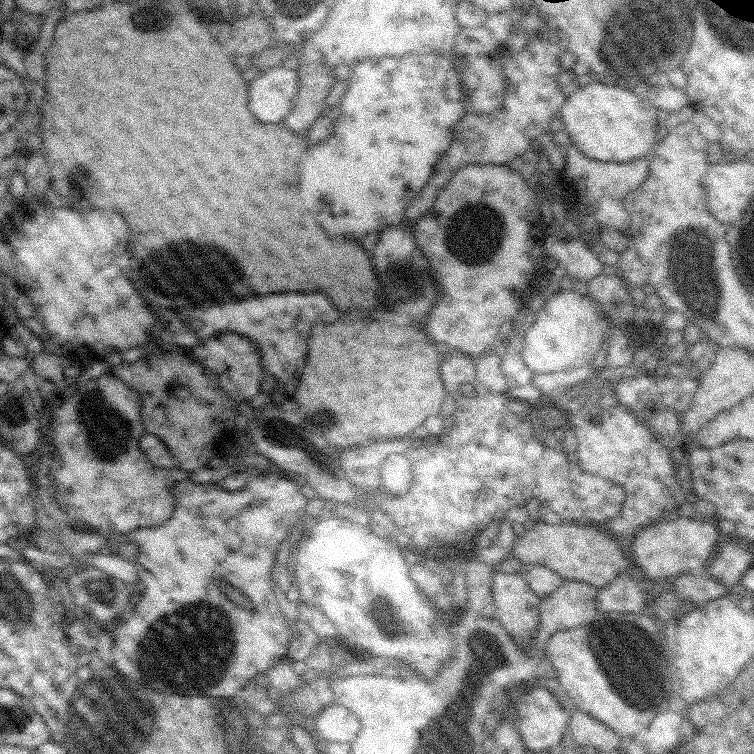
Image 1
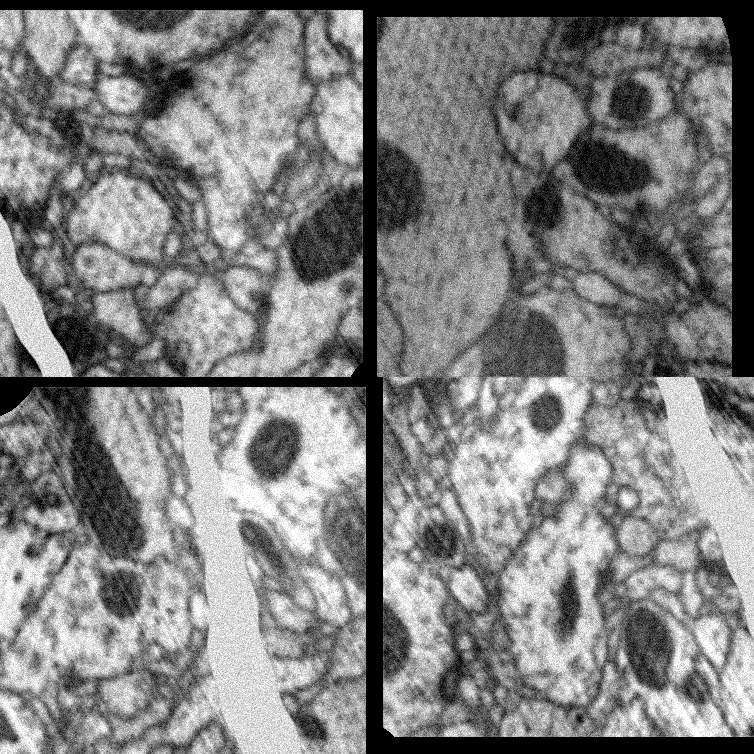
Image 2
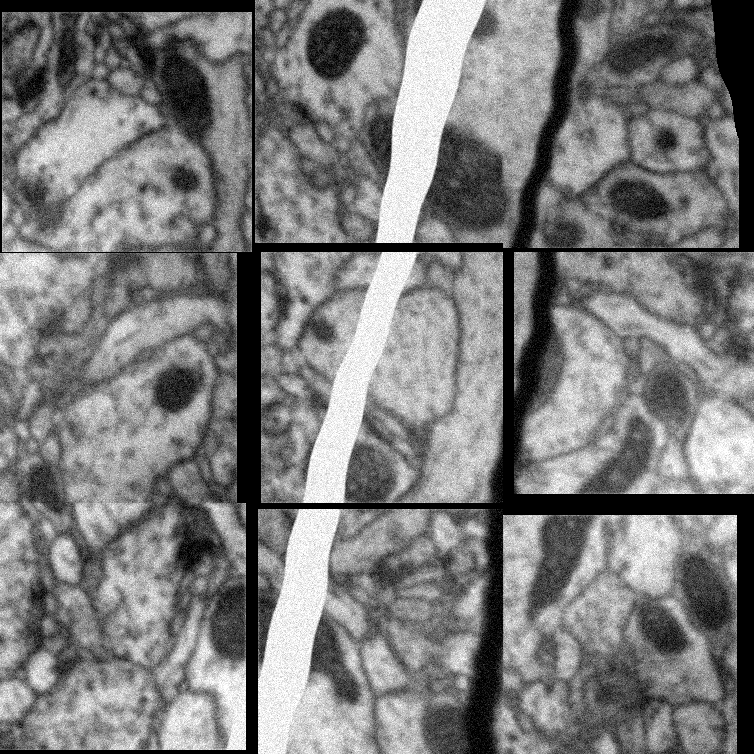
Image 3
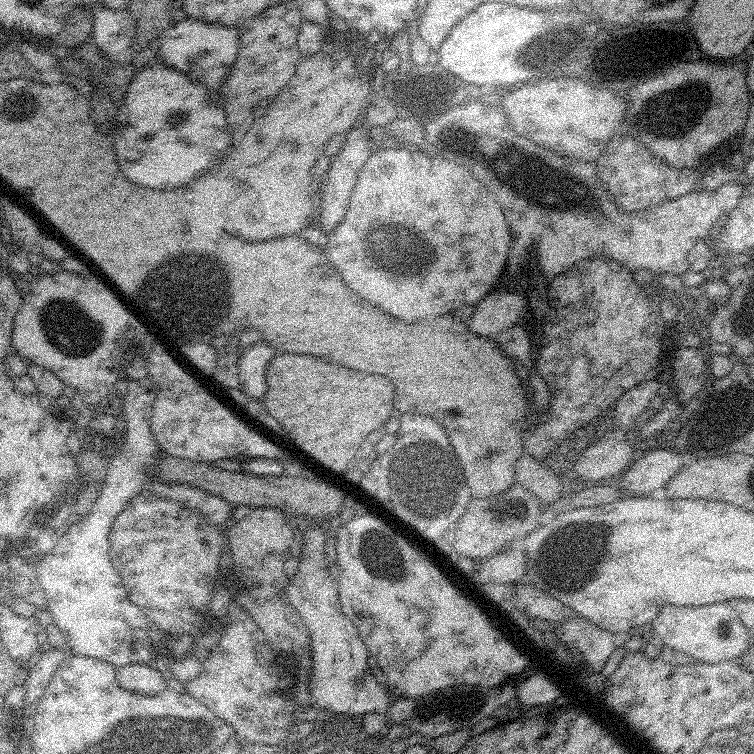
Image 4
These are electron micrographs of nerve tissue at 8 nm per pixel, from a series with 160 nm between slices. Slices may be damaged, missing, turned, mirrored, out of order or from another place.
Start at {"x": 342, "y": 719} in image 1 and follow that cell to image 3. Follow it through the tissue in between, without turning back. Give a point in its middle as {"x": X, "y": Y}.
{"x": 64, "y": 562}

